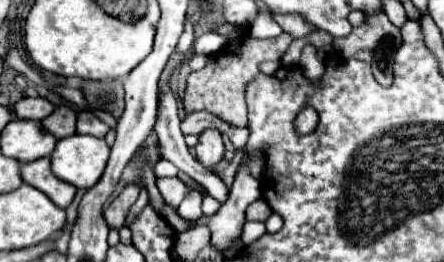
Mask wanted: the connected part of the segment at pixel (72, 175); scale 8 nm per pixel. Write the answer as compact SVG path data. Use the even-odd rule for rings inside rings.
M72 134L64 140L58 140L50 162L52 172L60 180L76 188L90 188L102 176L108 156L110 148L104 140L86 134Z

